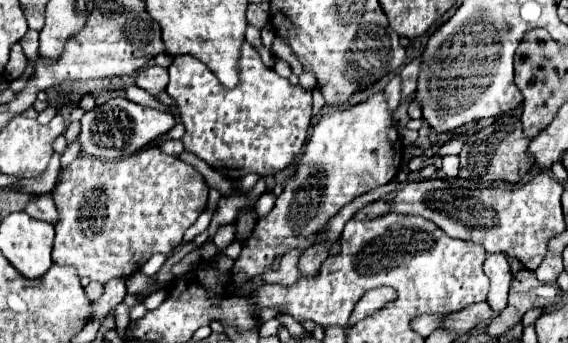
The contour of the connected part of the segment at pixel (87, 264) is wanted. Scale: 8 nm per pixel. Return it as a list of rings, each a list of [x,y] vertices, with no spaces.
[[[150,145],[116,161],[102,161],[80,153],[78,159],[60,173],[52,197],[58,209],[52,251],[54,263],[74,265],[80,277],[108,283],[114,277],[130,277],[154,253],[170,255],[182,243],[186,229],[194,225],[204,211],[208,203],[208,185],[194,167],[178,157],[164,155],[156,145]]]

